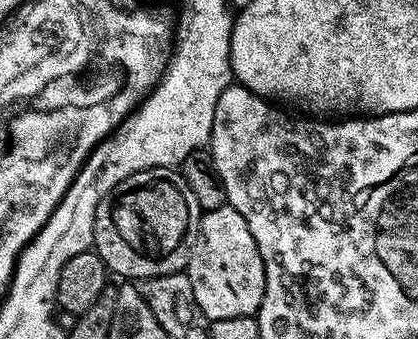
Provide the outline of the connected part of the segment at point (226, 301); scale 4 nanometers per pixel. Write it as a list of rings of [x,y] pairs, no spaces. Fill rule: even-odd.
[[[229,203],[202,215],[197,241],[189,251],[187,275],[206,321],[257,315],[265,293],[263,258],[259,246],[255,246],[255,234],[247,226],[247,218]]]

